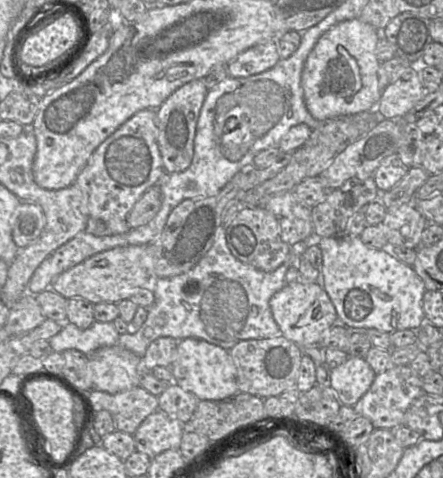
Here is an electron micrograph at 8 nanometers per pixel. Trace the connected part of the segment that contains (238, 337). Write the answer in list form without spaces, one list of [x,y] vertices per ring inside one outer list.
[[[223,230],[217,233],[212,247],[193,269],[153,282],[151,288],[155,294],[155,303],[148,308],[144,324],[135,333],[120,335],[117,344],[143,357],[148,346],[161,337],[171,337],[177,341],[187,338],[201,339],[227,351],[241,341],[279,337],[282,332],[273,318],[269,303],[272,296],[287,284],[287,261],[273,272],[265,272],[243,263],[231,254]]]

